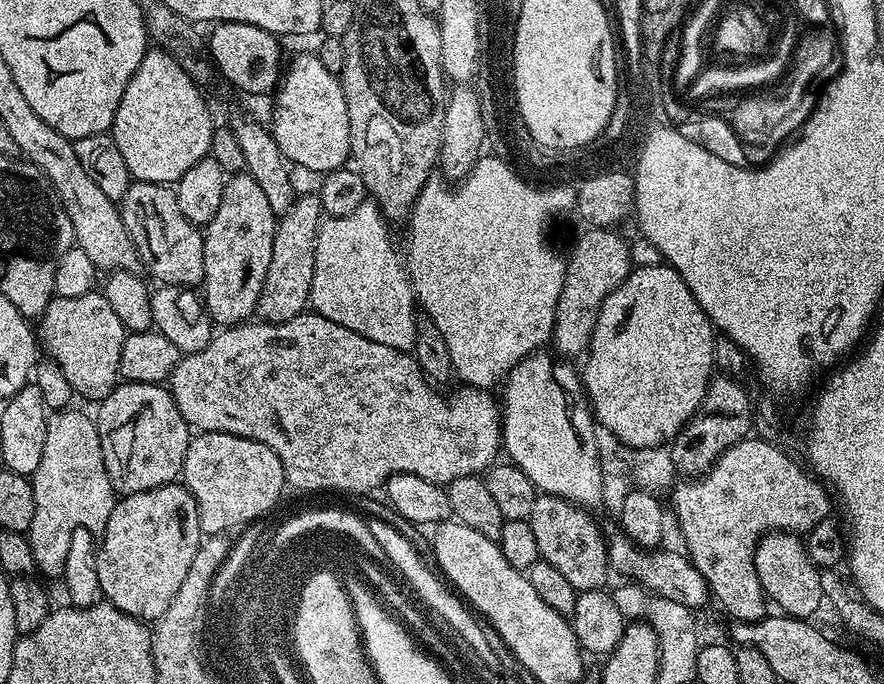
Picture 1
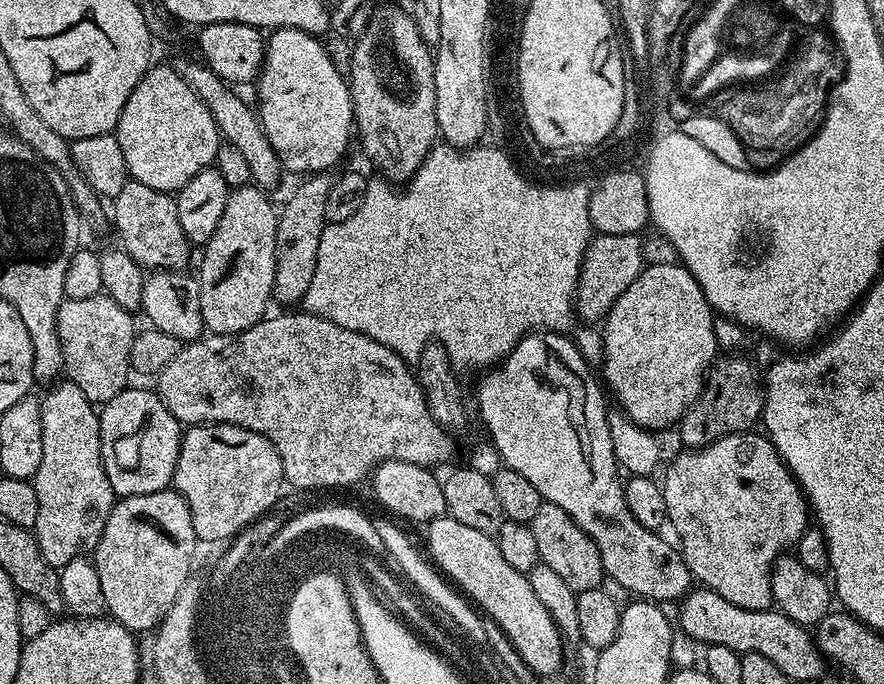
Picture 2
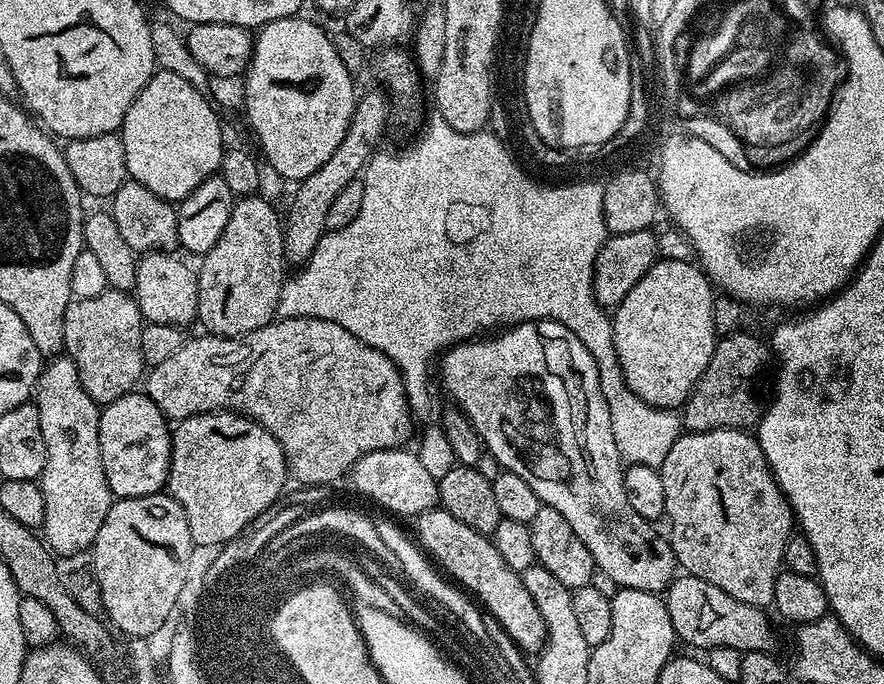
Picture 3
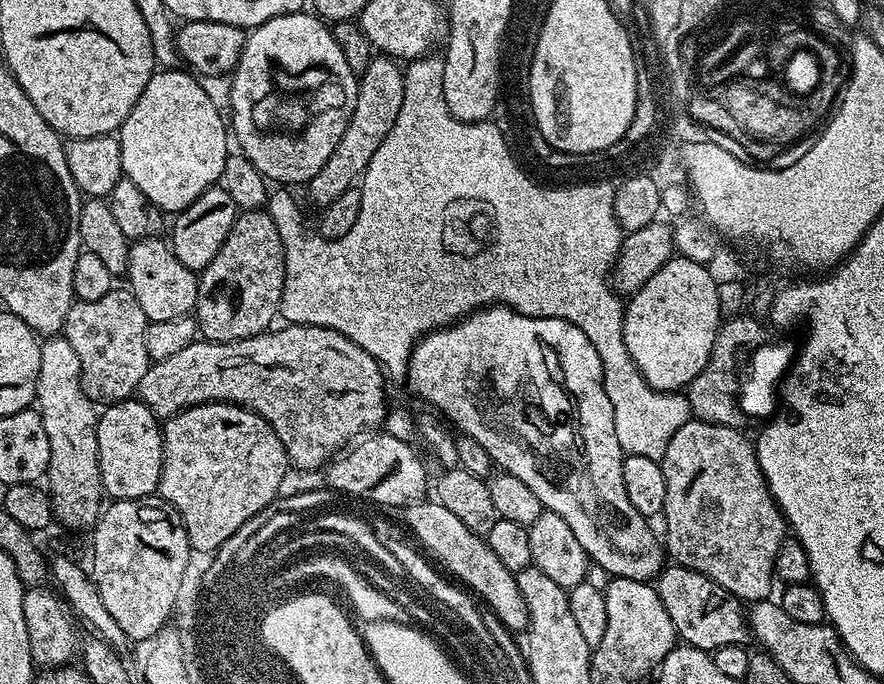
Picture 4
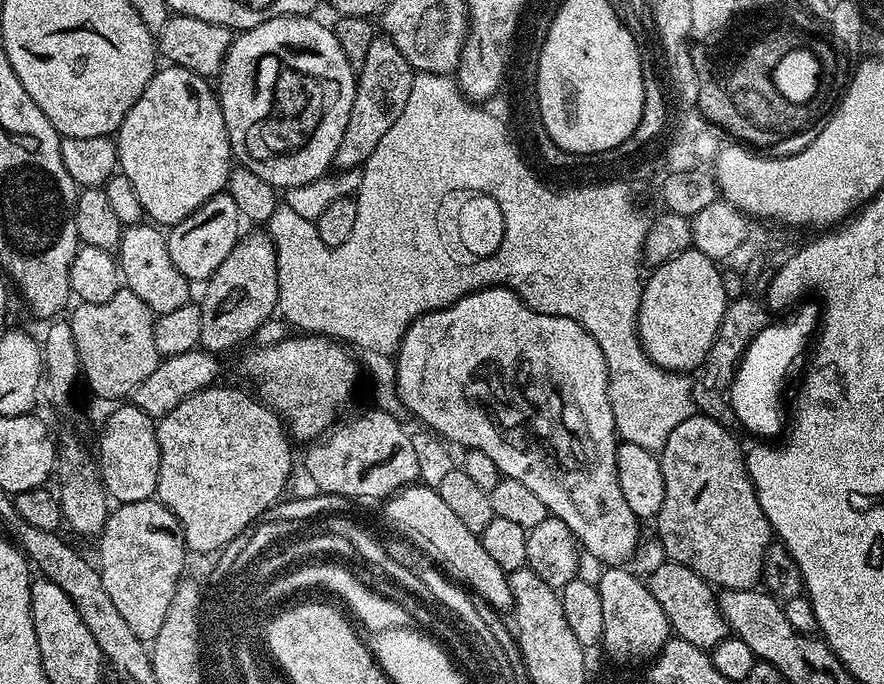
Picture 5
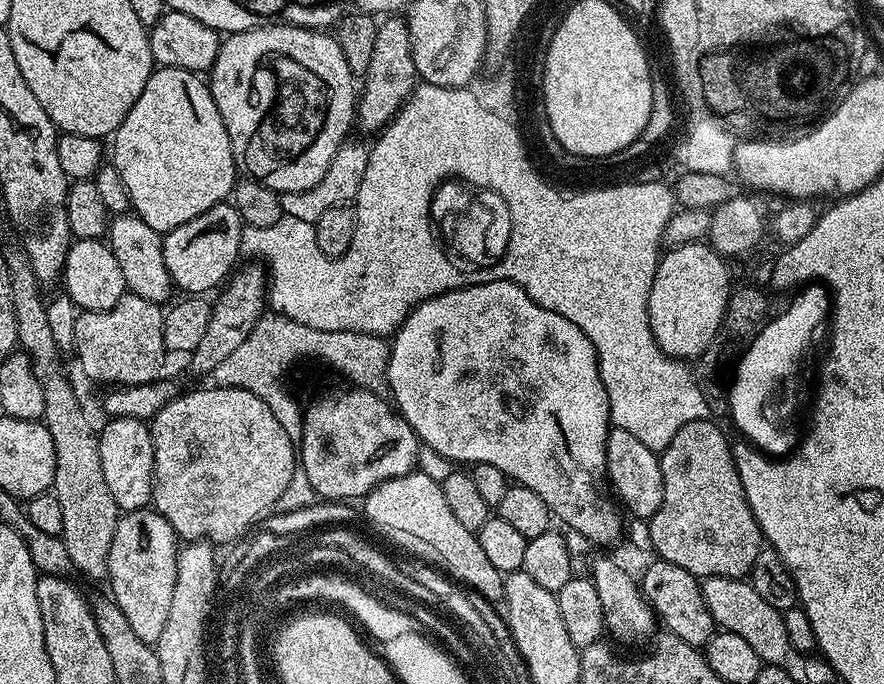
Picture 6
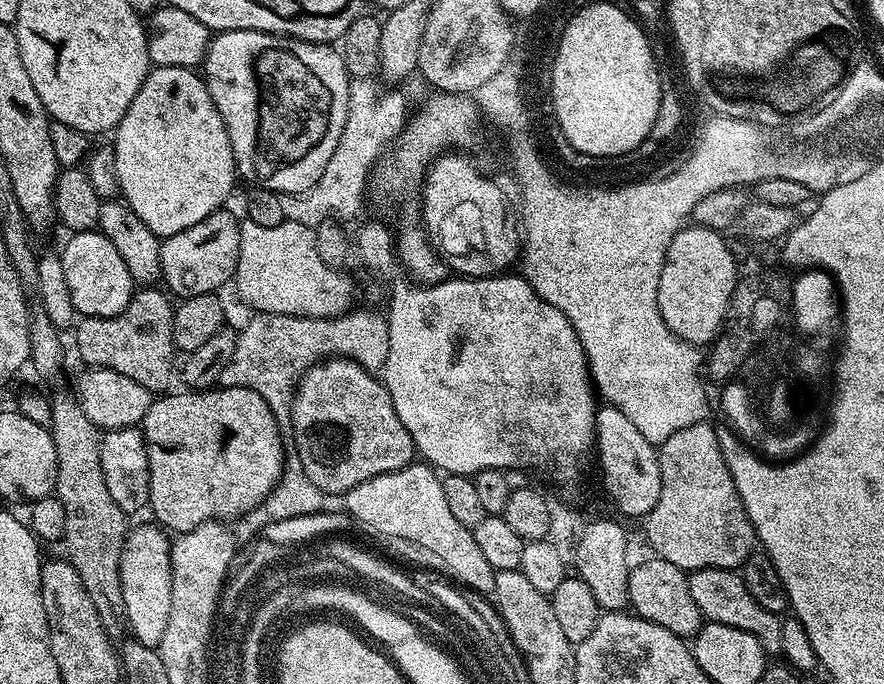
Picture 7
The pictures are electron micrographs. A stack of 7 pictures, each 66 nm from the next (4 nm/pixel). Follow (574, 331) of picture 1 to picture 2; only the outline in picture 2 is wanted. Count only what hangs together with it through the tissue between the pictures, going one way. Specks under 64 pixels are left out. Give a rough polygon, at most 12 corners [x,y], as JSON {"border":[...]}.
{"border":[[638,234],[596,238],[574,305],[603,321],[645,265]]}

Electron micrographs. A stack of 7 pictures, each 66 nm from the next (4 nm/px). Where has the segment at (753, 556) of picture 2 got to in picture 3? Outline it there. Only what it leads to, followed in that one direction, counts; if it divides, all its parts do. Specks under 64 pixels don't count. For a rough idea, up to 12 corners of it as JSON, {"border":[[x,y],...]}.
{"border":[[751,431],[658,471],[677,565],[767,609],[794,535]]}

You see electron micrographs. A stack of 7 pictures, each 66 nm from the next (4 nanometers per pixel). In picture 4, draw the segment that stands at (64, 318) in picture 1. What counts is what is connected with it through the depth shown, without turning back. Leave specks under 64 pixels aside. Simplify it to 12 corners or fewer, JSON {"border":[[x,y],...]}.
{"border":[[131,288],[76,300],[63,336],[82,390],[116,404],[146,374],[146,330]]}

